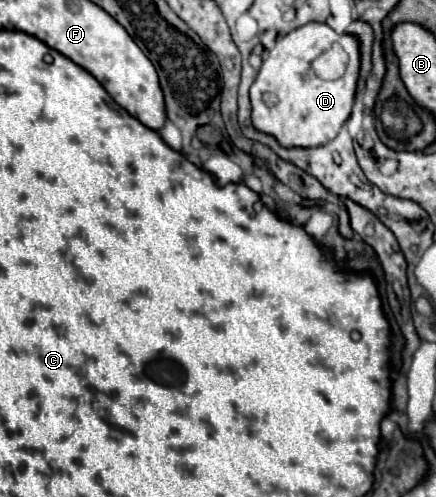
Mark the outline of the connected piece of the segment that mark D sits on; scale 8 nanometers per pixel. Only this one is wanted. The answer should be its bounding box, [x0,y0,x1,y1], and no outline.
[250,23,360,147]

